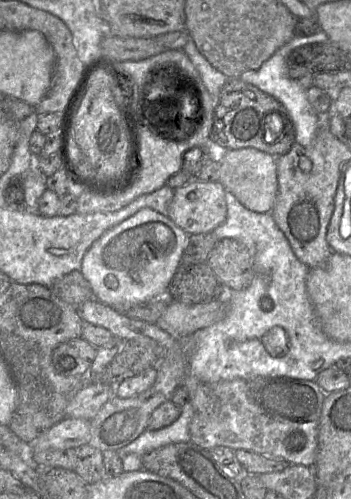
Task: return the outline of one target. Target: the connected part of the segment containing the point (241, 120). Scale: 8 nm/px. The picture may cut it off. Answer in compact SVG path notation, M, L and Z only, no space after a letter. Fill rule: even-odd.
M230 78L223 86L214 110L210 137L224 150L256 148L274 157L286 154L295 143L294 127L282 103L240 78ZM276 115L280 119L273 124Z

